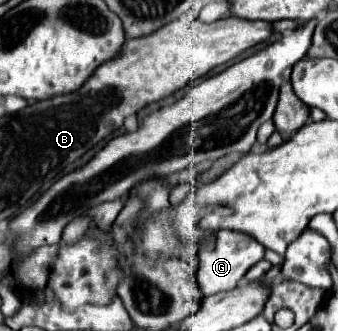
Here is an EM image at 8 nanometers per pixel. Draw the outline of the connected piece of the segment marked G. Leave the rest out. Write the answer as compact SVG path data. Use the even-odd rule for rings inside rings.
M228 229L216 231L214 247L210 247L210 241L206 243L206 239L202 239L198 251L198 287L202 295L214 295L234 289L238 281L244 277L244 273L262 257L264 257L264 247L258 245L258 241L254 241L252 237L246 237L244 233L238 231L228 231Z

